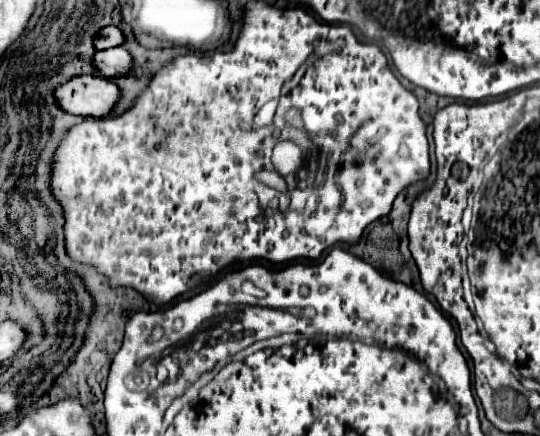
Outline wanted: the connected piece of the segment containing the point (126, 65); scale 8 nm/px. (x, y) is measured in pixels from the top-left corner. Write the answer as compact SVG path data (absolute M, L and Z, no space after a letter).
M121 46L97 50L93 54L93 66L99 72L99 76L103 76L103 78L115 78L115 76L127 74L131 64L133 64L133 60L131 60L129 52L123 50Z

